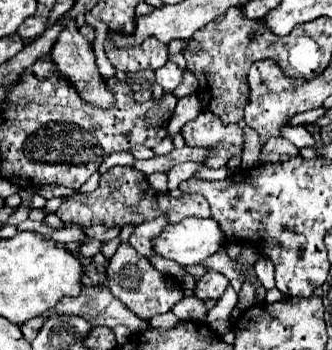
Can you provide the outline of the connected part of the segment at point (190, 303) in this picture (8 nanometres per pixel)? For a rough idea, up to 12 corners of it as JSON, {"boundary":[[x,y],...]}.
{"boundary":[[196,295],[172,307],[180,321],[204,321],[208,309]]}

